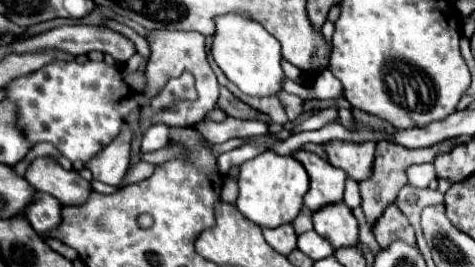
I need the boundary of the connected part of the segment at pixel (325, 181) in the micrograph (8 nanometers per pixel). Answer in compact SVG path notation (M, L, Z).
M296 150L292 154L300 164L306 168L310 176L310 190L304 196L304 204L316 212L326 204L340 202L344 194L344 180L346 174L340 168L334 168L328 160L306 152L306 150Z

